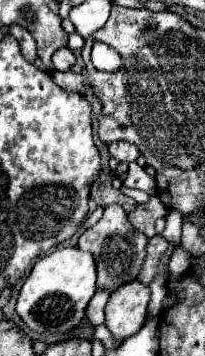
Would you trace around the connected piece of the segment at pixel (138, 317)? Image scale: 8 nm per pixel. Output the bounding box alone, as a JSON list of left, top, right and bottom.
[106,281,150,339]

